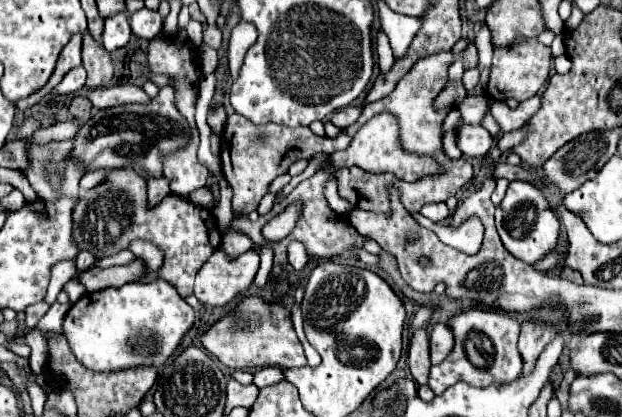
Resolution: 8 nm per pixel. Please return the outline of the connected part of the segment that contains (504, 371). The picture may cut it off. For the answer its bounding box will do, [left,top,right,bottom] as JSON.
[429,308,523,394]

